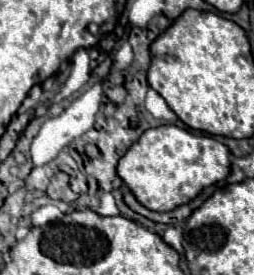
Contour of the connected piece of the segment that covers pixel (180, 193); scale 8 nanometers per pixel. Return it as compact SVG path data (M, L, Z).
M157 126L157 128L145 130L139 136L139 140L125 152L125 156L117 164L117 176L133 192L137 202L141 202L145 208L155 210L155 212L169 212L193 200L203 188L219 180L225 180L229 174L229 168L231 168L229 150L219 140L211 136L195 136L193 132L183 130L179 126Z

